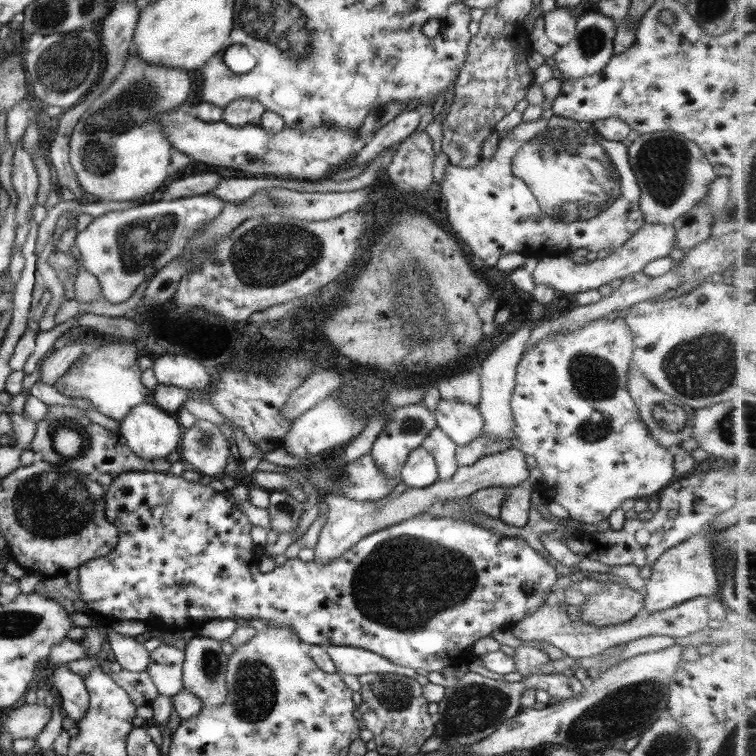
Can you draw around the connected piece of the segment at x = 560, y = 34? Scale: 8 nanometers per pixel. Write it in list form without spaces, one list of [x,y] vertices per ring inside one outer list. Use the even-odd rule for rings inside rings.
[[[556,8],[543,16],[543,29],[549,42],[558,47],[568,44],[575,36],[575,23],[577,17],[583,14],[580,9],[565,10]]]

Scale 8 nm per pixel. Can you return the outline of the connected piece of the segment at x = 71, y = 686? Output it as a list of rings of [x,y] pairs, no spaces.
[[[63,663],[54,666],[51,684],[61,700],[61,710],[71,720],[81,720],[88,708],[88,692],[82,678],[73,674],[66,663]]]

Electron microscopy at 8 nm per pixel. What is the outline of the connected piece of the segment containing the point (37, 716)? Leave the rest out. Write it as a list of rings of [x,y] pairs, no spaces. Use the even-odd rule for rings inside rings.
[[[21,701],[6,710],[1,721],[1,733],[6,732],[11,739],[35,739],[51,718],[51,708],[42,703],[25,703]]]

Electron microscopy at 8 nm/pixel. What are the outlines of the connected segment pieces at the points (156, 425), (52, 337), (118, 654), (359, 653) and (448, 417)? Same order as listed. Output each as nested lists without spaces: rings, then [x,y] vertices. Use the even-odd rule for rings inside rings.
[[[143,401],[137,406],[132,406],[118,421],[119,437],[125,442],[129,453],[142,459],[164,458],[179,444],[179,426],[175,416],[165,413],[158,406],[149,401]]]
[[[81,314],[75,315],[74,317],[69,317],[65,322],[56,324],[53,329],[47,331],[37,332],[33,341],[33,352],[25,359],[23,365],[23,373],[29,375],[33,372],[37,361],[51,348],[58,345],[60,341],[63,341],[67,331],[69,331],[73,326],[76,327],[74,322],[76,318],[81,316]]]
[[[112,630],[106,634],[113,658],[123,670],[143,672],[150,661],[149,653],[134,637],[121,636]]]
[[[331,644],[323,646],[327,656],[335,665],[336,673],[352,674],[353,676],[361,676],[362,674],[401,674],[407,678],[415,679],[416,673],[412,668],[404,666],[395,666],[382,656],[377,656],[374,652],[355,648],[354,646],[333,646]]]
[[[438,396],[434,409],[436,427],[440,428],[456,445],[463,446],[477,438],[484,422],[477,406]]]

